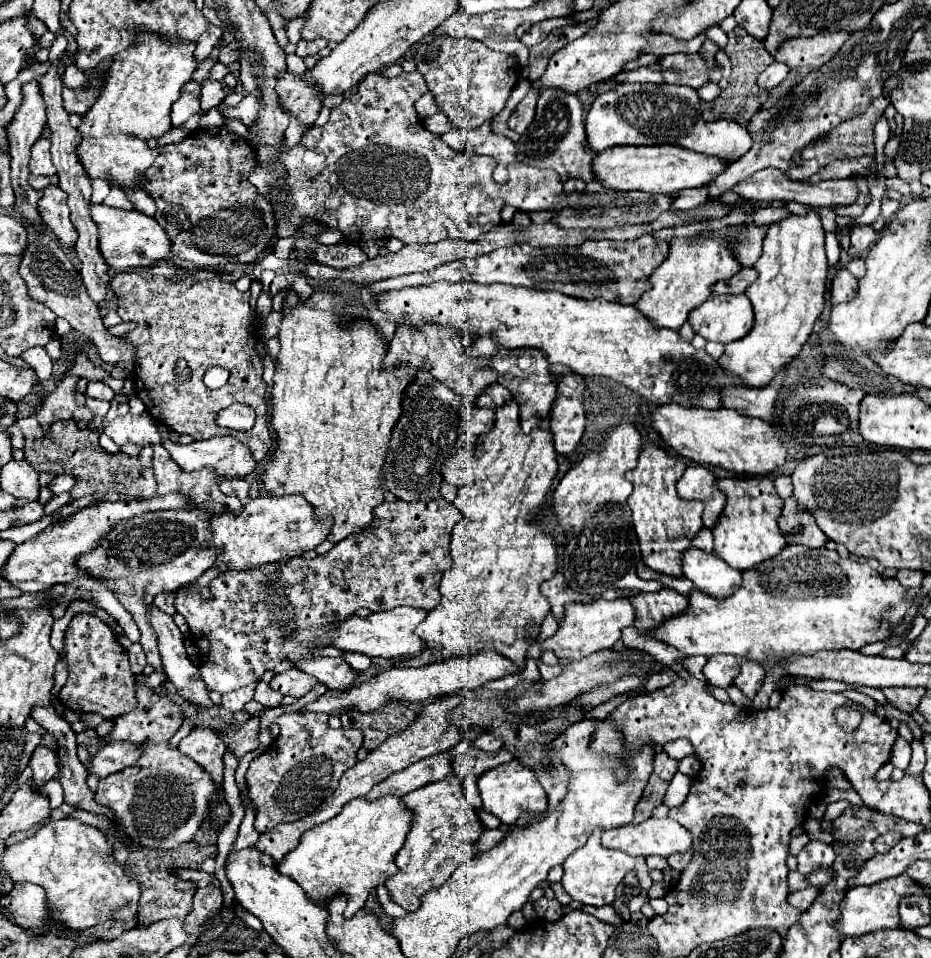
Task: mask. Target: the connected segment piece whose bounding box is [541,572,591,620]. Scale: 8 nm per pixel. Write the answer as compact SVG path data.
M557 572L551 580L545 580L545 582L541 584L541 592L543 592L543 594L547 596L547 600L551 602L551 612L555 614L557 620L561 620L567 602L591 602L591 598L573 592L573 590L565 584L565 576L563 576L561 572Z

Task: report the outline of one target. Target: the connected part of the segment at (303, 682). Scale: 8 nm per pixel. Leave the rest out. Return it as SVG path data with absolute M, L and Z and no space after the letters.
M291 668L287 672L281 672L281 674L275 674L273 680L269 682L273 690L281 692L281 694L289 694L289 696L295 696L295 698L301 698L303 694L307 694L313 686L315 686L317 680L313 680L313 676L297 670L297 668Z

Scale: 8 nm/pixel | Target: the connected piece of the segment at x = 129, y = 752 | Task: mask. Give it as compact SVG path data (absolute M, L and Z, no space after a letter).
M113 742L113 744L107 744L105 748L101 748L93 762L91 762L91 770L93 774L105 778L109 774L115 774L123 768L129 768L133 766L139 756L143 754L143 748L145 744L133 744L133 742Z

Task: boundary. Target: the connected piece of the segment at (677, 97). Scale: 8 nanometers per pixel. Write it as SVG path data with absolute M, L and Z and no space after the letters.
M617 84L615 88L599 94L585 118L585 130L589 146L595 152L605 152L613 146L657 146L657 144L675 144L679 148L687 148L693 152L703 152L711 156L719 156L723 160L741 158L753 144L747 128L737 124L735 120L717 120L705 122L701 118L701 98L689 86L671 86L671 84Z

